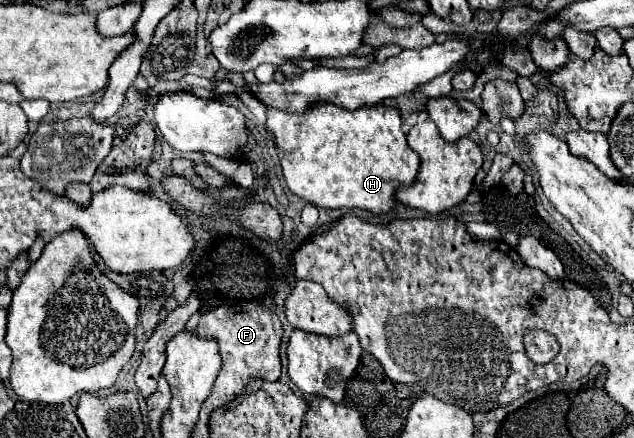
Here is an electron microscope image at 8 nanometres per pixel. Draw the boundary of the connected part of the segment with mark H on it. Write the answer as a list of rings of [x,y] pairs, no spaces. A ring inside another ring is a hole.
[[[316,102],[300,114],[266,106],[266,118],[290,192],[318,208],[362,208],[384,214],[396,204],[394,190],[418,174],[420,158],[406,144],[398,108],[374,104],[348,110]]]

